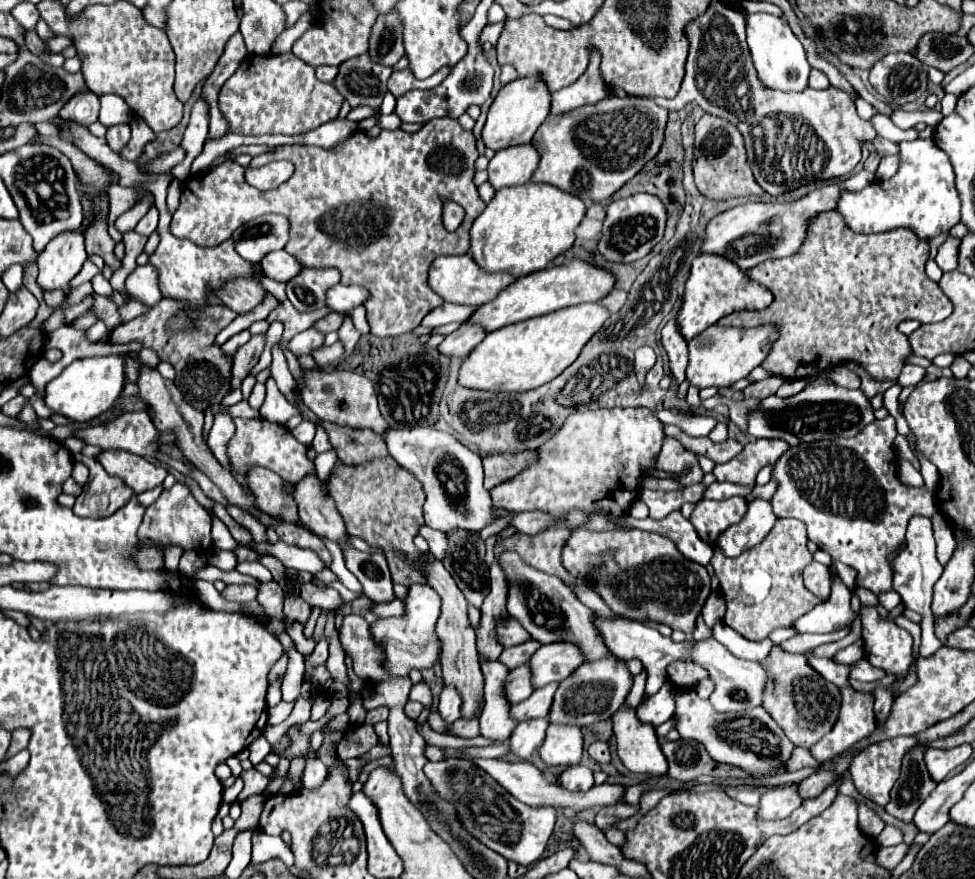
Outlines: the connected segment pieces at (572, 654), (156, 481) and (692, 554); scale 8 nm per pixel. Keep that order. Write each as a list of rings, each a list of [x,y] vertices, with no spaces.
[[[554,642],[540,646],[532,660],[532,682],[536,688],[542,688],[550,682],[562,682],[584,662],[582,650],[574,642]]]
[[[102,450],[96,460],[104,466],[108,474],[120,476],[130,488],[136,492],[146,492],[164,482],[164,468],[156,468],[154,464],[146,462],[142,456],[136,456],[126,450]]]
[[[680,510],[668,514],[662,520],[652,520],[652,518],[644,518],[644,520],[634,519],[631,516],[623,517],[617,520],[616,525],[622,528],[646,530],[646,532],[656,532],[662,534],[670,540],[674,540],[674,544],[678,546],[678,550],[692,562],[698,562],[702,566],[710,564],[710,558],[714,556],[714,550],[708,542],[702,542],[702,538],[698,538],[698,532],[694,530],[694,526],[680,514]]]

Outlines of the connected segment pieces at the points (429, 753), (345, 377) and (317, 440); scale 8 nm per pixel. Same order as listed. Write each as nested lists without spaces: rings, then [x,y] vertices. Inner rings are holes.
[[[426,742],[426,748],[424,748],[424,756],[426,756],[426,760],[430,760],[430,762],[436,762],[436,760],[446,760],[444,748],[434,746],[434,744],[428,744],[428,742]]]
[[[304,370],[304,378],[306,386],[300,390],[300,398],[320,420],[352,428],[372,428],[378,434],[386,432],[388,424],[378,410],[374,384],[366,376],[346,370],[334,370],[332,374],[324,370]]]
[[[316,425],[316,434],[312,442],[314,450],[317,452],[326,452],[332,449],[332,445],[329,442],[328,435],[325,429],[321,425]]]

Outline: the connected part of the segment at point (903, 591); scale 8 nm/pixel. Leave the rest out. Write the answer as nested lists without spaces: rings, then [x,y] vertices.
[[[914,516],[908,522],[908,532],[906,532],[906,550],[902,550],[900,556],[896,556],[896,560],[892,562],[894,566],[894,578],[892,578],[892,586],[894,590],[902,596],[906,608],[916,610],[918,614],[922,614],[922,646],[920,646],[920,656],[932,656],[942,642],[936,638],[934,634],[934,620],[930,614],[930,598],[932,598],[932,586],[934,582],[940,578],[942,574],[942,564],[936,560],[936,542],[934,542],[934,534],[932,534],[932,522],[930,518],[924,516]]]

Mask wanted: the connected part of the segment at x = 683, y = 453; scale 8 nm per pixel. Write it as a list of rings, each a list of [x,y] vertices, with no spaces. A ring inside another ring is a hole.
[[[664,438],[662,452],[660,452],[654,468],[664,470],[664,472],[672,472],[676,476],[674,480],[680,482],[682,486],[688,486],[692,482],[700,482],[704,478],[704,472],[698,464],[696,454],[688,452],[676,438]],[[684,466],[690,466],[690,474],[682,474]]]

